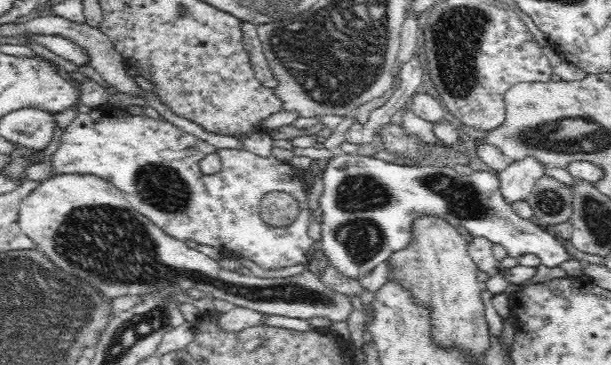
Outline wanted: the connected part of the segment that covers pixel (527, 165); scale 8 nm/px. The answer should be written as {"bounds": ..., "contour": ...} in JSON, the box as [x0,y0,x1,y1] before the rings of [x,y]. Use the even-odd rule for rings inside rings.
{"bounds":[495,157,544,204],"contour":[[[527,157],[514,161],[511,166],[501,171],[495,171],[503,200],[510,204],[523,200],[531,187],[544,177],[544,167],[537,159]]]}

